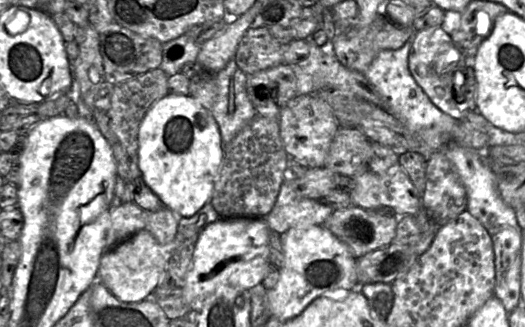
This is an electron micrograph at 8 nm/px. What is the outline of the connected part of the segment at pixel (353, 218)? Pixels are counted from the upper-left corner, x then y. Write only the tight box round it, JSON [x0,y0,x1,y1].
[323,205,398,259]

